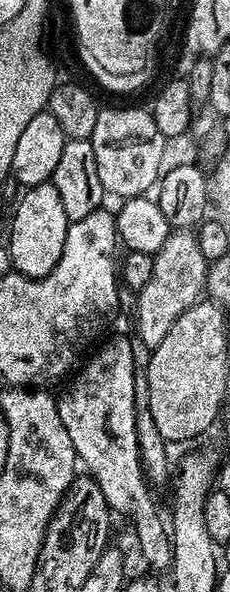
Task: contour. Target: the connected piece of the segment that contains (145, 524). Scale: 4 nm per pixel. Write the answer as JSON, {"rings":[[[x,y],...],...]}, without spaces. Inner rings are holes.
{"rings":[[[113,337],[86,363],[58,398],[58,412],[69,432],[76,458],[105,496],[108,508],[116,514],[133,516],[137,549],[146,563],[166,572],[172,561],[170,532],[151,499],[149,483],[141,471],[135,425],[135,385],[130,338]]]}

